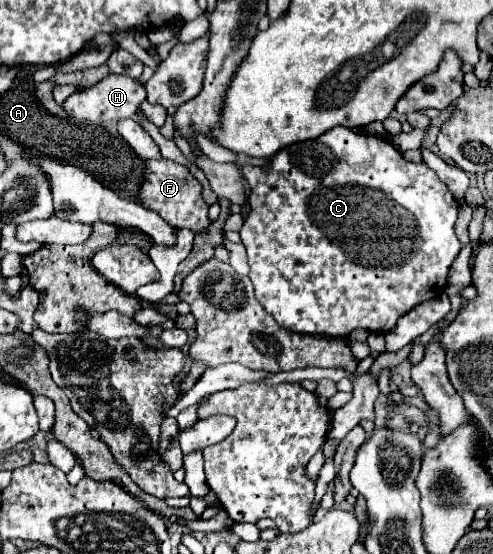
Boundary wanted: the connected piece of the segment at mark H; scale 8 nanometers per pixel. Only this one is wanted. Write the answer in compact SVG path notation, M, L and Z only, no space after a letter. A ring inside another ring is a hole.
M109 74L101 82L97 82L95 86L83 88L83 90L71 94L61 104L61 108L73 120L105 126L107 122L117 122L117 120L123 120L123 118L131 118L139 110L139 106L145 100L145 96L147 96L147 92L145 92L145 88L137 80L133 80L129 76L113 76L113 74Z

